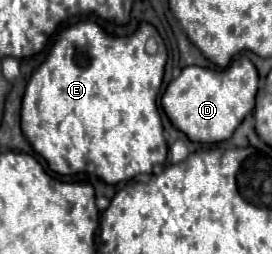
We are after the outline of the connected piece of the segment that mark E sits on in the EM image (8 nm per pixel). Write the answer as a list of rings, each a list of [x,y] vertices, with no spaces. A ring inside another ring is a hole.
[[[79,21],[75,25],[69,25],[65,27],[51,51],[47,53],[43,65],[37,67],[37,71],[31,75],[27,87],[25,87],[25,95],[23,95],[23,103],[21,103],[21,129],[23,129],[23,135],[27,137],[27,141],[31,143],[33,151],[39,153],[47,163],[49,163],[49,169],[59,173],[59,175],[75,175],[75,173],[91,173],[91,175],[97,175],[99,179],[103,179],[105,183],[109,185],[115,185],[119,181],[127,181],[127,179],[133,179],[137,177],[139,173],[153,173],[153,167],[157,165],[163,165],[165,163],[165,157],[167,157],[167,143],[163,139],[163,127],[161,127],[161,117],[159,117],[159,111],[157,111],[157,93],[159,93],[159,87],[161,87],[161,79],[163,79],[163,67],[165,67],[165,61],[167,61],[167,51],[165,51],[165,45],[163,45],[163,39],[159,37],[157,29],[149,23],[139,23],[137,31],[129,37],[117,37],[117,35],[109,35],[101,25],[93,23],[93,21]],[[149,35],[153,35],[159,43],[159,49],[155,55],[149,55],[145,51],[145,41],[149,39]]]

